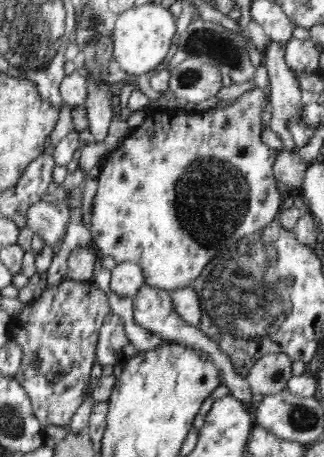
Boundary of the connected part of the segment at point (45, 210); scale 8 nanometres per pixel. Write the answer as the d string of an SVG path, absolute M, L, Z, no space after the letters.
M32 202L25 211L26 226L40 234L48 246L56 246L65 237L69 223L69 207L58 206L58 202Z

